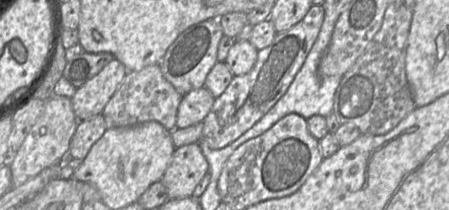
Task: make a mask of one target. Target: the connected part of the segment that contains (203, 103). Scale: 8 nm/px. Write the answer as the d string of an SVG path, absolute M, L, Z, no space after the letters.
M204 87L182 95L177 111L176 127L187 128L203 122L214 101L215 97Z

